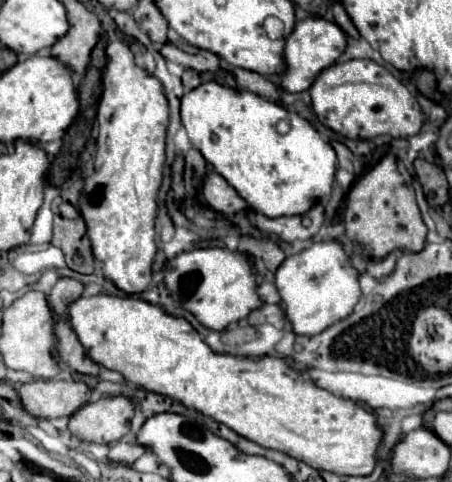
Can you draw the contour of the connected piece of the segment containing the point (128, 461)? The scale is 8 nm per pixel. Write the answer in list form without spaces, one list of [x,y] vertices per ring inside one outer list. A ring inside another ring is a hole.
[[[113,443],[111,445],[111,451],[109,451],[109,461],[111,463],[121,463],[121,465],[133,465],[147,449],[141,447],[141,445],[135,445],[135,443]]]

